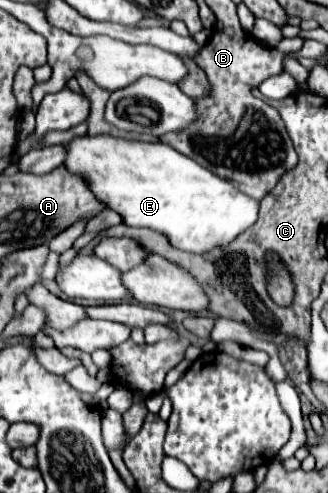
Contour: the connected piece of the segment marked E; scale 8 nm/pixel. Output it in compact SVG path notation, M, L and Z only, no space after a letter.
M81 137L65 145L67 159L65 165L69 171L85 175L93 193L109 209L117 211L123 217L123 223L129 227L147 227L163 233L175 249L205 255L215 247L225 247L235 241L245 229L255 225L259 217L259 201L235 189L229 181L217 177L213 171L205 169L191 157L175 151L165 143L143 143L143 141L125 141L115 137Z

